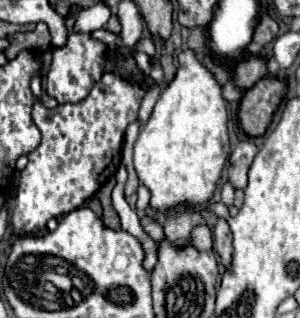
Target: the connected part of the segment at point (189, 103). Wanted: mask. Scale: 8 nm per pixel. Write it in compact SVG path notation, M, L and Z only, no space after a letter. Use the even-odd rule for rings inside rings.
M192 49L178 53L178 69L160 93L150 119L140 127L134 145L134 169L152 193L150 207L170 209L210 201L228 159L228 111L222 87Z

